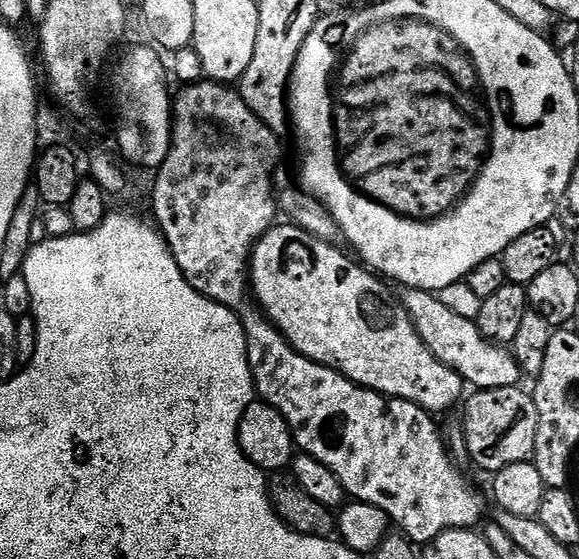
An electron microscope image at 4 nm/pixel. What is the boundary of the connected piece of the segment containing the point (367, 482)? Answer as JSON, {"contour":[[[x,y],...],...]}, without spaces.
{"contour":[[[200,80],[184,85],[180,90],[183,91],[179,95],[176,93],[173,98],[171,151],[154,175],[156,177],[155,187],[151,190],[151,210],[155,213],[153,222],[159,233],[162,234],[167,247],[171,249],[173,260],[177,260],[177,268],[181,268],[181,276],[185,276],[187,283],[197,292],[201,292],[201,296],[221,303],[225,308],[234,311],[238,315],[239,323],[243,326],[243,335],[247,341],[247,359],[251,365],[251,375],[255,381],[256,395],[262,401],[268,402],[277,412],[281,412],[281,416],[289,424],[291,436],[295,440],[296,447],[302,453],[321,460],[321,464],[325,464],[325,468],[329,468],[329,472],[333,472],[333,476],[337,476],[337,480],[341,480],[341,484],[346,488],[348,495],[354,501],[373,504],[377,508],[381,508],[381,512],[385,512],[392,523],[406,537],[410,538],[412,543],[429,543],[437,536],[441,536],[446,530],[470,530],[478,527],[478,522],[483,518],[483,498],[455,471],[456,463],[453,461],[448,447],[445,445],[444,435],[441,433],[441,430],[435,427],[435,422],[431,419],[434,417],[428,411],[422,410],[420,406],[412,402],[406,402],[400,398],[389,398],[386,394],[378,394],[375,390],[366,390],[365,387],[357,385],[356,382],[349,381],[339,371],[331,370],[328,366],[322,366],[320,362],[314,362],[305,357],[305,355],[297,353],[287,343],[281,331],[268,320],[266,314],[252,305],[250,301],[247,303],[243,299],[243,293],[246,295],[249,290],[249,257],[251,251],[261,235],[267,233],[277,222],[277,218],[275,218],[275,214],[277,215],[277,196],[273,190],[271,192],[270,166],[271,149],[274,148],[275,142],[277,142],[277,136],[263,121],[257,116],[253,116],[249,104],[245,104],[245,100],[241,100],[238,89],[232,88],[230,85],[210,80]]]}

